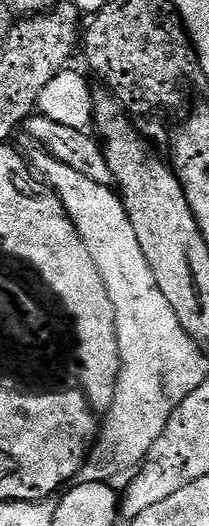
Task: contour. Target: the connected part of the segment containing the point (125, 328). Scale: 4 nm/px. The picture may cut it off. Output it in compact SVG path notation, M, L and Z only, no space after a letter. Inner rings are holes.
M38 146L33 150L35 152L29 153L28 156L30 167L60 198L84 246L88 246L88 254L92 254L92 262L96 262L96 270L100 270L100 278L104 278L108 298L112 298L112 310L116 310L116 338L120 342L120 374L116 382L116 398L112 398L108 416L101 421L100 431L90 449L90 454L82 463L82 468L76 477L79 484L114 482L121 472L129 473L141 465L148 450L152 450L156 438L160 438L162 427L174 413L174 407L190 393L192 341L182 328L180 318L176 318L176 310L168 306L168 298L164 298L164 294L160 294L160 286L156 286L152 266L148 266L148 258L144 258L144 250L140 250L140 242L136 242L136 234L132 230L132 222L128 222L122 197L113 187L100 185L99 182L85 177L79 171L58 161L44 148Z

